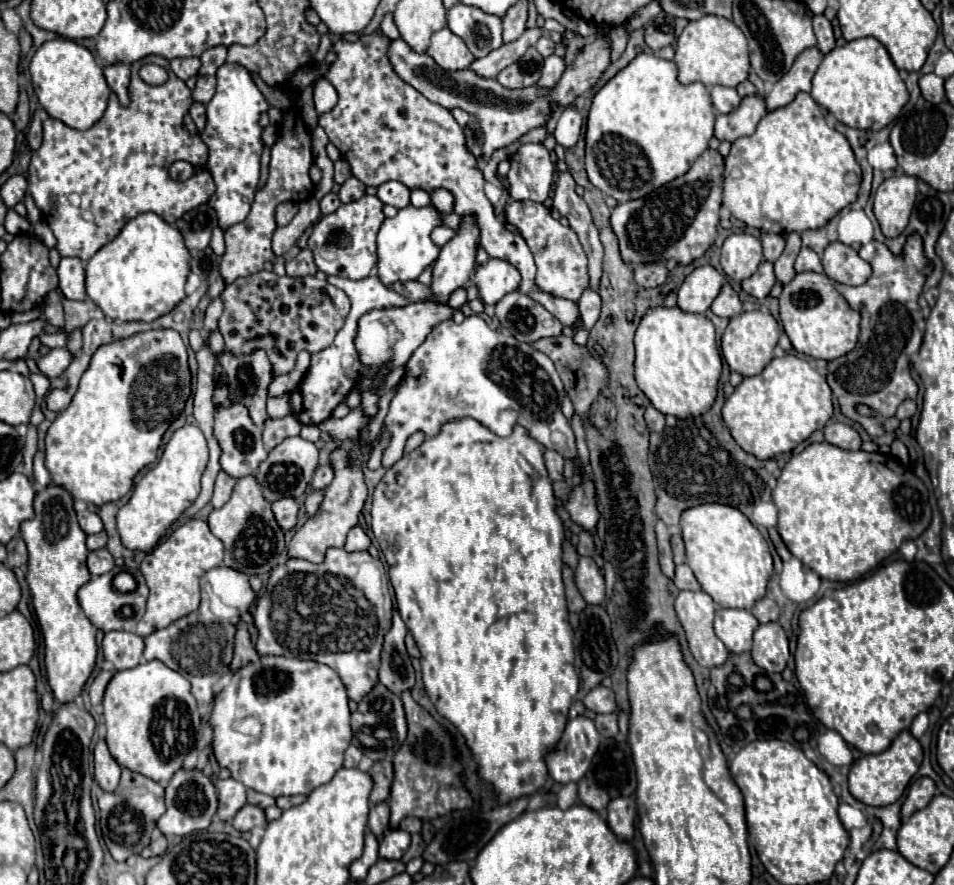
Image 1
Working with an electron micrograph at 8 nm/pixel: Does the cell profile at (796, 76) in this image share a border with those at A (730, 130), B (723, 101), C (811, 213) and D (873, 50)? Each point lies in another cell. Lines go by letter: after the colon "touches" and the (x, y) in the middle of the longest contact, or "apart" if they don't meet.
A: touches (766, 102)
B: apart
C: touches (790, 101)
D: touches (814, 73)

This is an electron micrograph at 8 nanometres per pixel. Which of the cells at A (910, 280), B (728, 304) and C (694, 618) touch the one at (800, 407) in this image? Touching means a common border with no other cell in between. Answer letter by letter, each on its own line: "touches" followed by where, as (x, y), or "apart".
A: touches (829, 385)
B: apart
C: apart

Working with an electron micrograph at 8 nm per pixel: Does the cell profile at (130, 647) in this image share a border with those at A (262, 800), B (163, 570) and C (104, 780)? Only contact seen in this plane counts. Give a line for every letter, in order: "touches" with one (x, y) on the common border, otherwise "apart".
A: apart
B: touches (138, 635)
C: apart

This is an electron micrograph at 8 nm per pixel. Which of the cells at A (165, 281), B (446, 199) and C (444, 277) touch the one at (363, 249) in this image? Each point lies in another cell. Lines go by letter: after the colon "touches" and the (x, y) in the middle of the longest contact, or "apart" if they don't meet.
A: apart
B: apart
C: apart

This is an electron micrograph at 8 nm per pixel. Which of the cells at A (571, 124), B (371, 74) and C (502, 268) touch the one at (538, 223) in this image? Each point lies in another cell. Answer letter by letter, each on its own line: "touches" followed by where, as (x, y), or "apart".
A: apart
B: touches (536, 273)
C: apart

